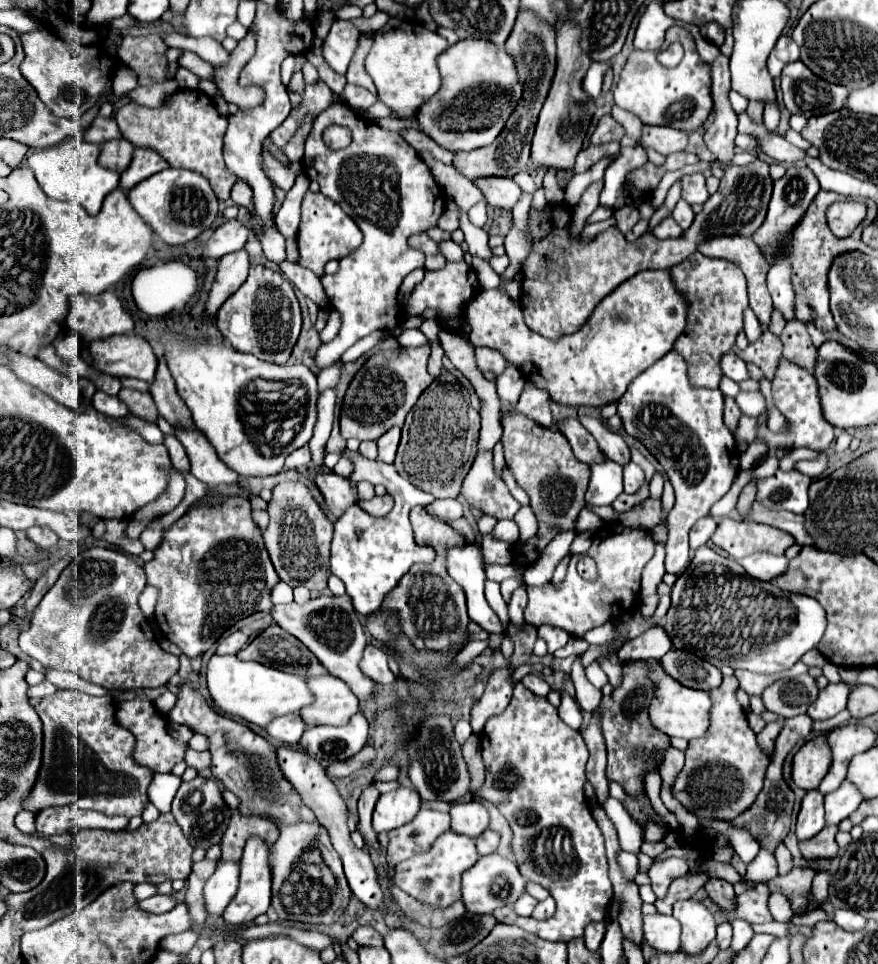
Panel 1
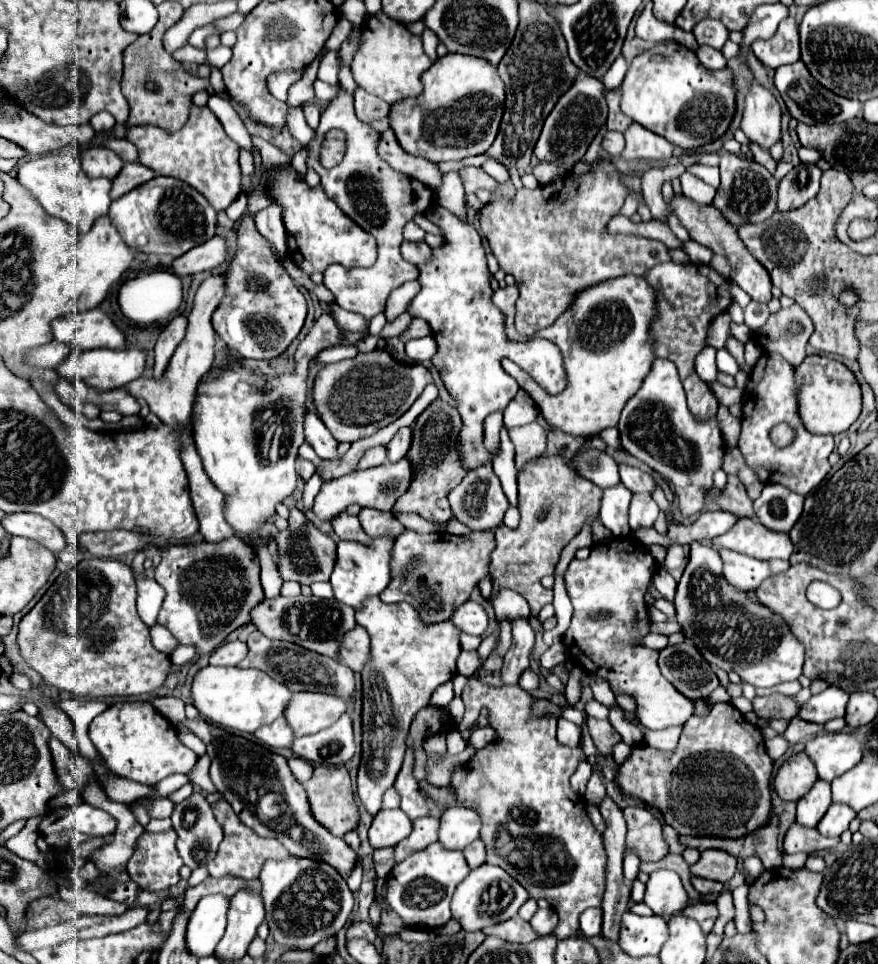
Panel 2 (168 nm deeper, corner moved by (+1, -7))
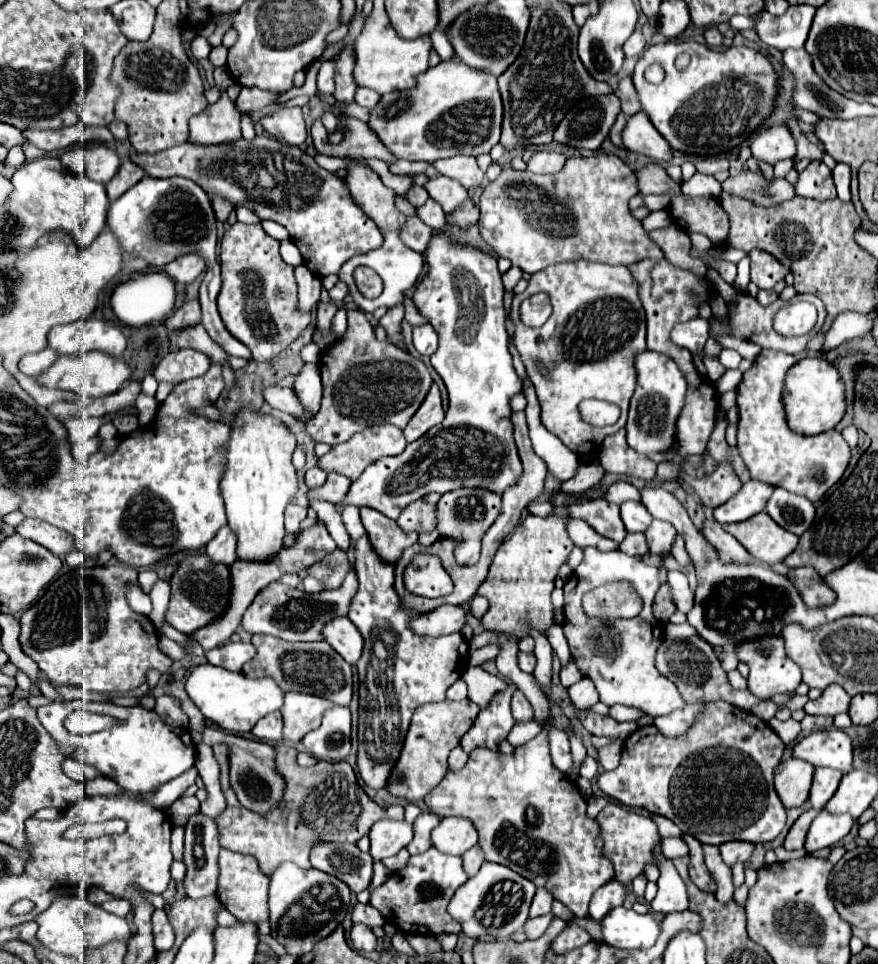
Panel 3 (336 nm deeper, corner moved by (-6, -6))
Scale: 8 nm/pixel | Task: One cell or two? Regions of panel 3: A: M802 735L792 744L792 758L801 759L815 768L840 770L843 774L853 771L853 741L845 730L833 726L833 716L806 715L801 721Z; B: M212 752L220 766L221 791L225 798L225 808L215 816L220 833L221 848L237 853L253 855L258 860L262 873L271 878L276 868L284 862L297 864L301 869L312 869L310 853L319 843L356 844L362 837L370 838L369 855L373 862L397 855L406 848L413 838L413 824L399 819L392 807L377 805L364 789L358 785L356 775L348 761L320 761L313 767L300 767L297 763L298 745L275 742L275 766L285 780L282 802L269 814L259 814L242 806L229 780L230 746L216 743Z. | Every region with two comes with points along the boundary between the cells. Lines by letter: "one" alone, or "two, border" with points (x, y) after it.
A: two, border (833, 727), (813, 730), (802, 735)
B: two, border (398, 818), (378, 820), (370, 828), (367, 835)

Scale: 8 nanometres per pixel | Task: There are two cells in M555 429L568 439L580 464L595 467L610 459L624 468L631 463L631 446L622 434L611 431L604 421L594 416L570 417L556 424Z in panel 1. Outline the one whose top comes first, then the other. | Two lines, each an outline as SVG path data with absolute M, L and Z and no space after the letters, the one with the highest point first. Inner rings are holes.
M582 416L579 421L596 438L600 450L603 450L607 459L623 468L631 463L631 446L621 433L611 431L604 421L594 416Z
M570 417L566 421L560 422L555 425L555 429L560 430L564 437L570 442L573 456L580 464L595 467L596 464L603 464L607 460L603 450L596 442L596 438L592 433L583 427L579 418Z

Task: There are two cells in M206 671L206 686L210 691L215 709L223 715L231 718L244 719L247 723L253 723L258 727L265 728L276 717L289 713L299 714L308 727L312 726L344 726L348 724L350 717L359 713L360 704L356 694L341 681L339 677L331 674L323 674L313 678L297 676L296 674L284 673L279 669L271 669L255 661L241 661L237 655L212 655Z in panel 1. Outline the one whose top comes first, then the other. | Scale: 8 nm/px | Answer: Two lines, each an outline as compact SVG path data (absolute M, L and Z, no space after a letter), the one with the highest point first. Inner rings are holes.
M212 655L206 671L206 686L215 709L231 718L244 719L265 728L276 717L299 710L313 701L307 677L271 669L255 661L241 661L237 655Z
M323 674L313 678L307 678L308 690L313 695L313 701L299 710L299 716L308 727L312 726L344 726L348 724L350 717L359 713L360 704L356 694L348 687L348 684L341 681L339 677L331 674Z

